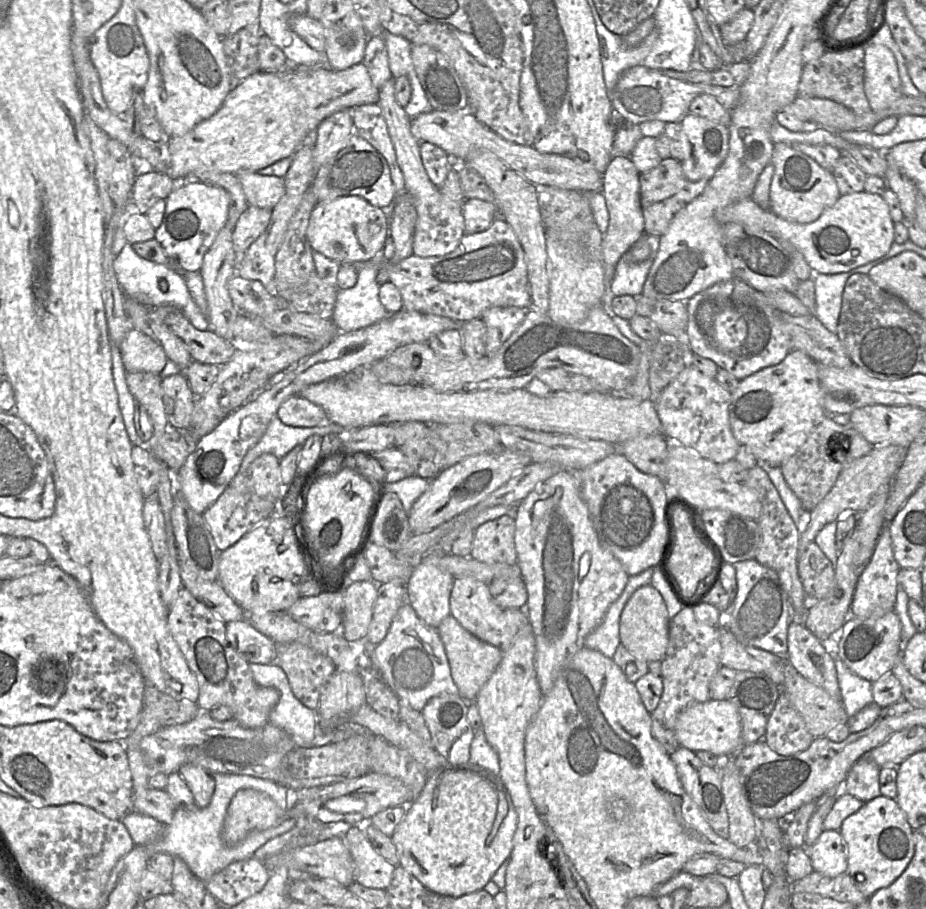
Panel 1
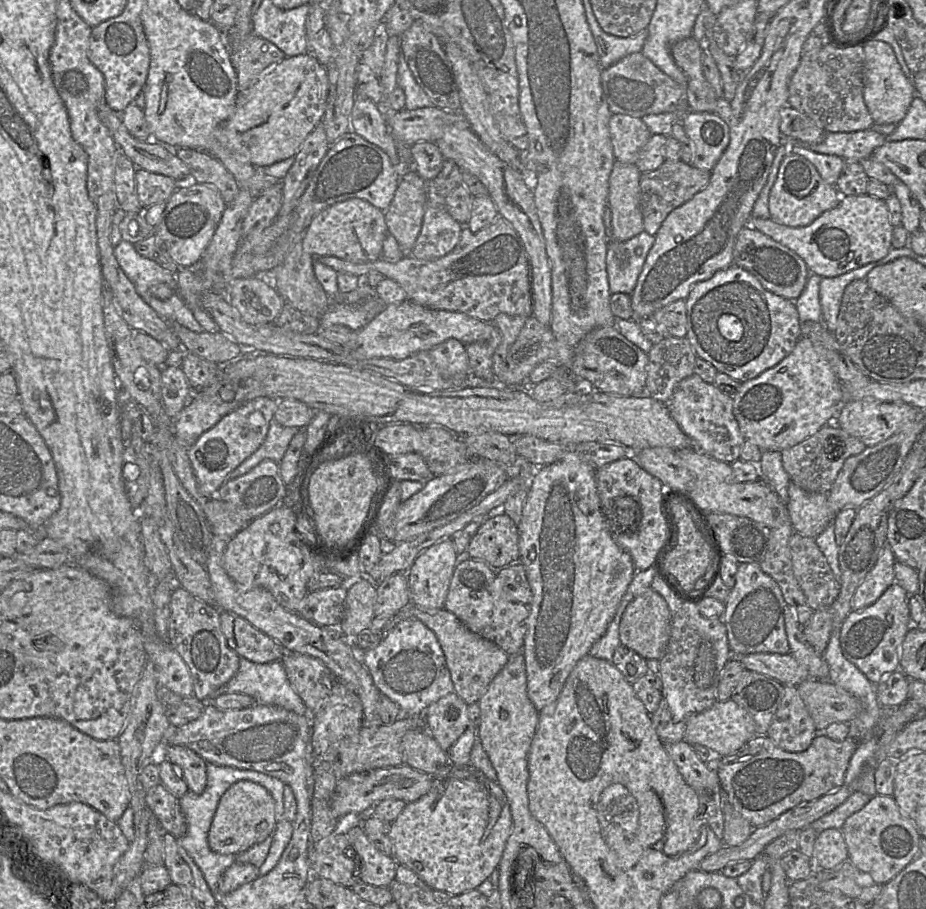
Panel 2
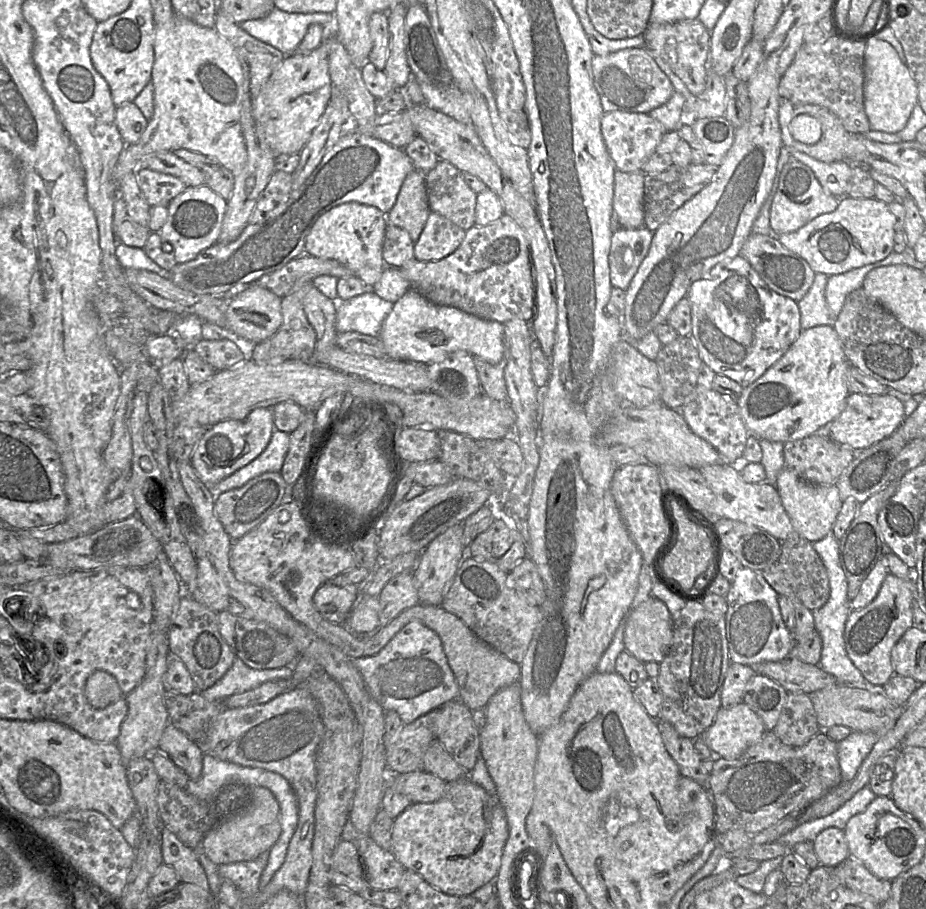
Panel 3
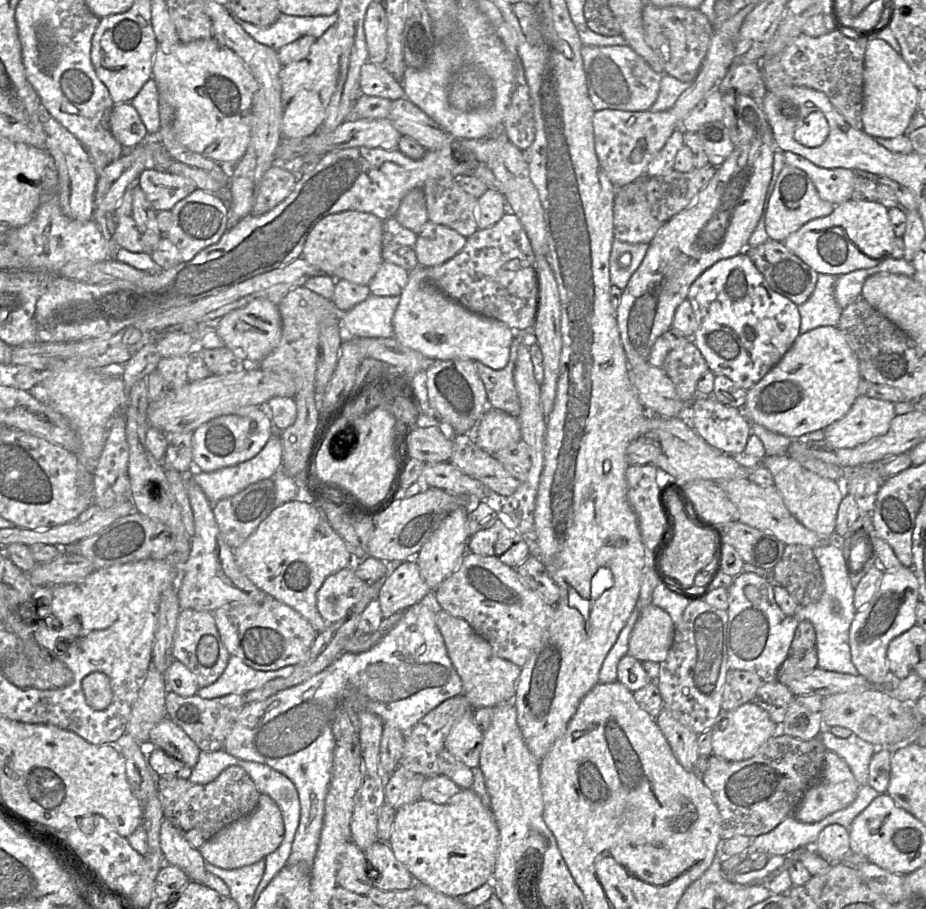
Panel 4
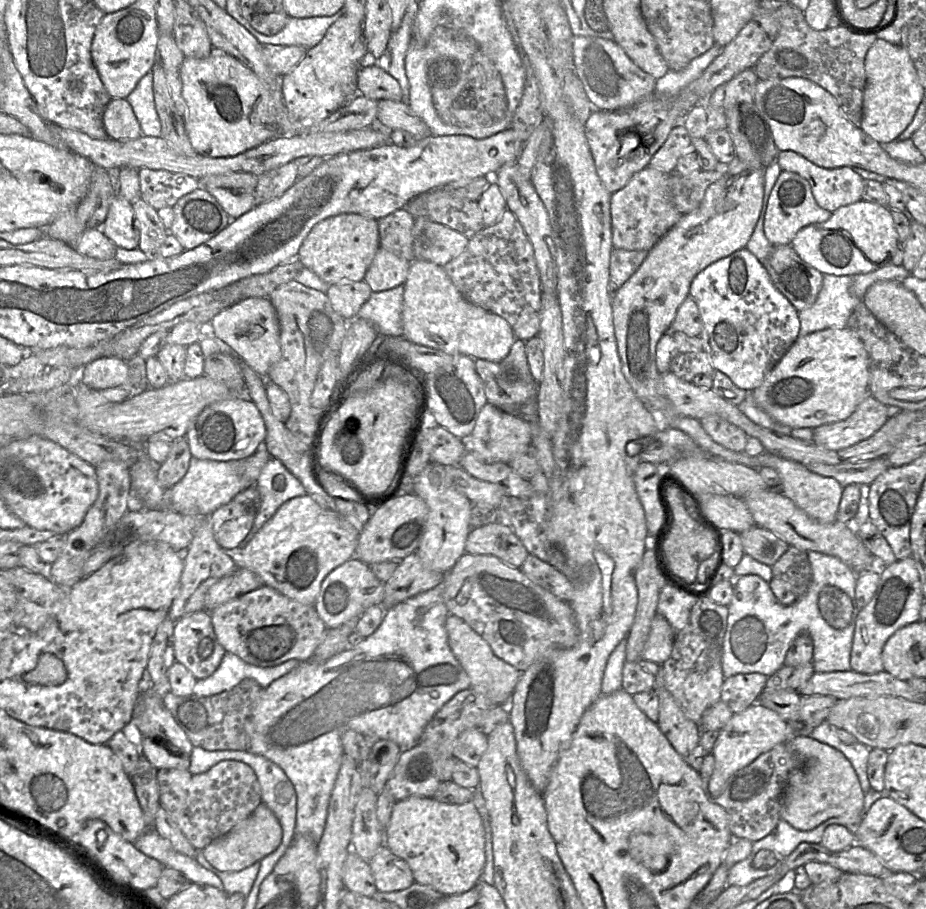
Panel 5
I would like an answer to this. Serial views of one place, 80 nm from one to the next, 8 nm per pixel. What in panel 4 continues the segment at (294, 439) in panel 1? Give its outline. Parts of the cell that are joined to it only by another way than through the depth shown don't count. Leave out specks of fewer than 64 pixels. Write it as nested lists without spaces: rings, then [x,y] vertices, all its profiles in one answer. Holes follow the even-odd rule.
[[[276,431],[263,449],[248,461],[213,472],[190,472],[188,477],[201,487],[212,504],[234,496],[260,480],[272,478],[282,469],[280,432]]]

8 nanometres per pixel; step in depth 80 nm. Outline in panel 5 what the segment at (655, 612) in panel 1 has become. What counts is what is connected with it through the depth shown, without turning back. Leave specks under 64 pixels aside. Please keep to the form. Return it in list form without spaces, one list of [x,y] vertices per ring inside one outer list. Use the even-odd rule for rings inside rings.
[[[656,614],[641,659],[661,665],[671,654],[675,634],[669,622],[662,615]]]

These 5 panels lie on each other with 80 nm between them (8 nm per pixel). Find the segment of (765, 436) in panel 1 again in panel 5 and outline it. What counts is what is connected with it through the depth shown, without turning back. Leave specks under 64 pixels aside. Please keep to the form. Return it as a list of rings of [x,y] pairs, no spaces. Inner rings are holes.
[[[827,328],[799,337],[768,373],[760,386],[751,391],[756,405],[777,422],[790,428],[814,429],[847,419],[869,392],[869,356],[850,329]]]

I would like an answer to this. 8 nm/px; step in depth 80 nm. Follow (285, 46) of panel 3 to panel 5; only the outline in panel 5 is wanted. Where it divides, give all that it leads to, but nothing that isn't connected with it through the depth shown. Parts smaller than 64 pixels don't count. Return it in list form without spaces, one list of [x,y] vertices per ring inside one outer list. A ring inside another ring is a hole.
[[[344,9],[331,16],[315,16],[309,18],[289,17],[281,31],[275,35],[264,35],[256,31],[247,20],[244,28],[253,35],[262,45],[297,45],[305,49],[316,46],[325,36],[328,28],[344,14]]]

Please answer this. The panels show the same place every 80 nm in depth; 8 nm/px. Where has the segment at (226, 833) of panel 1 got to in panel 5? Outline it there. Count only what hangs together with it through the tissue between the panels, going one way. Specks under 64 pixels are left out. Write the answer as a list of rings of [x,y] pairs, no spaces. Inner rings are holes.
[[[261,803],[245,820],[238,823],[229,833],[211,842],[202,852],[207,861],[220,871],[243,870],[277,849],[282,840],[282,828],[275,814]]]

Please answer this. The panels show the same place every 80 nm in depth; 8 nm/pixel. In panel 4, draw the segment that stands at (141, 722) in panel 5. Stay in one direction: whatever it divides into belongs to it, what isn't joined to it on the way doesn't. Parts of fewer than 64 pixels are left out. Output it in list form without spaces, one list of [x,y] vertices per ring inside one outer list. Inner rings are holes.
[[[168,716],[150,731],[151,745],[159,747],[172,758],[193,768],[199,758],[200,749],[186,732]]]

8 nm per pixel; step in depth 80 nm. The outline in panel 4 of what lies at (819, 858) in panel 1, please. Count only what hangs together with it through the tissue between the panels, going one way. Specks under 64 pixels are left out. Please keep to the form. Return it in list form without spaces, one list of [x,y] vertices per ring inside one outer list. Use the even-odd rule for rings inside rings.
[[[839,824],[828,825],[812,848],[829,863],[841,863],[850,853],[849,830]]]

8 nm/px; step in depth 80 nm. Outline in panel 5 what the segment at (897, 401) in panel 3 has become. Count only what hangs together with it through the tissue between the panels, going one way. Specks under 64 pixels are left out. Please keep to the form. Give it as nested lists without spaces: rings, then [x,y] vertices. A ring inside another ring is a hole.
[[[869,395],[847,419],[814,428],[812,442],[839,451],[868,439],[888,419],[888,406]]]

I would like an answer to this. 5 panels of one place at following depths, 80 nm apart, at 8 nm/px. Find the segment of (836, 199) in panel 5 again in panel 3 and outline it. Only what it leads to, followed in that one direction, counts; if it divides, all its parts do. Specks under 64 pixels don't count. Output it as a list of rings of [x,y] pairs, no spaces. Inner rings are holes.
[[[790,150],[790,155],[813,171],[828,194],[837,198],[847,196],[852,166],[845,162],[822,162],[797,150]]]

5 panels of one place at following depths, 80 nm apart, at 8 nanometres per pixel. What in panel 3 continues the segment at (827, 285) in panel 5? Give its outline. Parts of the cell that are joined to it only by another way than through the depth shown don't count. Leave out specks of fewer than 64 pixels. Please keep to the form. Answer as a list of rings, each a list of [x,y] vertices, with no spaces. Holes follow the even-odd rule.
[[[816,273],[812,286],[807,294],[798,302],[802,330],[816,326],[832,325],[835,317],[832,315],[825,298],[825,289],[829,276]]]

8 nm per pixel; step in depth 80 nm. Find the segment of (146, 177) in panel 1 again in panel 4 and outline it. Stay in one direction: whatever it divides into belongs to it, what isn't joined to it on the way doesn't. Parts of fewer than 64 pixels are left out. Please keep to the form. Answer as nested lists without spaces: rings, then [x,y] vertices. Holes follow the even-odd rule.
[[[150,168],[138,175],[137,185],[156,211],[171,210],[177,202],[197,189],[191,180],[183,176]]]

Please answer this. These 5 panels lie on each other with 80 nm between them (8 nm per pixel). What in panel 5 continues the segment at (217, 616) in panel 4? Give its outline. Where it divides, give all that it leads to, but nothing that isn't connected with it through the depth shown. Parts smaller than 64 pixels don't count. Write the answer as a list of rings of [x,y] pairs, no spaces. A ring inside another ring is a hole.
[[[266,585],[216,607],[210,617],[225,651],[259,667],[273,667],[291,659],[310,660],[327,630],[314,605],[302,604]]]

